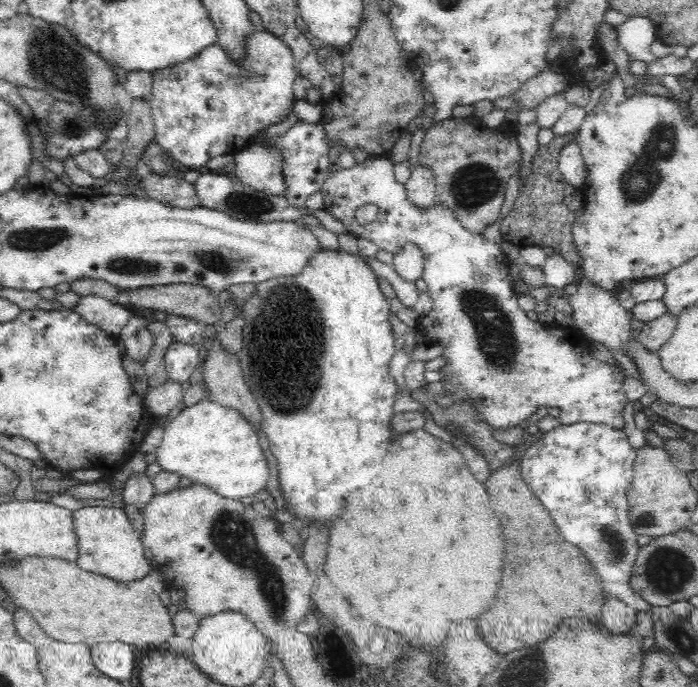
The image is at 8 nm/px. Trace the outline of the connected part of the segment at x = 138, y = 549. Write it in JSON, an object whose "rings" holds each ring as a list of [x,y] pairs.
{"rings":[[[93,504],[92,506],[78,508],[78,510],[72,510],[71,513],[72,517],[74,517],[74,535],[76,535],[76,545],[78,545],[78,556],[75,562],[82,570],[93,572],[118,582],[140,580],[140,578],[144,578],[151,572],[151,565],[146,559],[147,551],[143,548],[141,535],[134,530],[134,527],[128,521],[128,515],[126,515],[124,508]]]}

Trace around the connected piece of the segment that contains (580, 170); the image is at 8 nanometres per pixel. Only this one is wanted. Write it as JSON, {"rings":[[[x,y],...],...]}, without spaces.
{"rings":[[[577,133],[574,138],[570,138],[558,156],[558,165],[562,177],[568,185],[575,186],[582,190],[587,180],[587,169],[584,159],[582,159],[582,152],[577,143]]]}

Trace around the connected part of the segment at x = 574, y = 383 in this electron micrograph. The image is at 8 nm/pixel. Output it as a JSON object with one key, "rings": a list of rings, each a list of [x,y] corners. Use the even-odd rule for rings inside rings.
{"rings":[[[367,158],[362,164],[356,164],[353,168],[344,170],[339,165],[335,168],[329,168],[329,175],[322,186],[321,193],[324,196],[323,209],[331,216],[334,216],[339,222],[345,225],[348,233],[354,235],[356,238],[366,238],[366,240],[372,240],[379,250],[392,253],[393,255],[402,252],[405,244],[412,243],[418,245],[420,251],[422,251],[422,278],[427,283],[428,291],[427,294],[432,298],[433,305],[428,312],[424,312],[417,321],[415,330],[418,331],[420,337],[422,337],[423,344],[440,345],[442,346],[442,354],[440,356],[445,358],[442,368],[440,368],[440,375],[443,373],[444,379],[444,392],[436,397],[440,403],[452,404],[454,402],[468,403],[476,409],[476,413],[480,416],[480,419],[484,423],[488,423],[488,426],[492,429],[503,429],[510,427],[518,427],[524,420],[529,418],[540,408],[544,406],[546,408],[556,408],[560,411],[559,422],[561,425],[570,426],[577,422],[587,422],[590,424],[605,424],[614,427],[616,430],[620,430],[624,426],[622,421],[622,414],[624,408],[630,403],[623,390],[624,376],[615,368],[614,365],[602,362],[600,360],[592,358],[588,349],[591,347],[592,340],[584,337],[581,331],[570,326],[568,328],[557,326],[555,329],[544,329],[540,321],[533,321],[528,317],[525,312],[518,304],[519,294],[516,292],[513,282],[508,276],[508,264],[509,260],[505,257],[505,254],[500,250],[499,244],[489,241],[482,235],[472,235],[469,231],[466,231],[463,225],[454,217],[452,210],[438,204],[430,207],[427,211],[420,210],[418,207],[412,205],[407,200],[406,190],[403,184],[399,184],[394,177],[393,163],[390,163],[387,159],[383,158]],[[374,203],[379,208],[378,218],[371,224],[360,225],[355,220],[354,212],[357,208],[360,208],[362,204]]]}

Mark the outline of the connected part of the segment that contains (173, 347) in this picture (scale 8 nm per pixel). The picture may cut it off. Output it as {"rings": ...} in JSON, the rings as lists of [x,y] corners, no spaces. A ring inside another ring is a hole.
{"rings":[[[172,341],[172,344],[168,344],[163,359],[169,380],[172,383],[188,381],[190,374],[200,364],[198,356],[200,354],[194,345],[178,341]]]}

